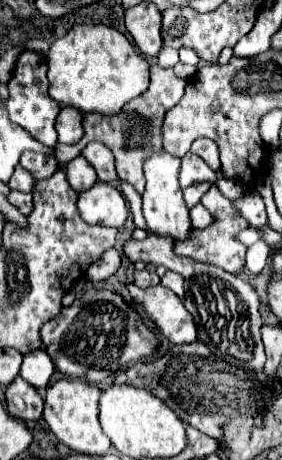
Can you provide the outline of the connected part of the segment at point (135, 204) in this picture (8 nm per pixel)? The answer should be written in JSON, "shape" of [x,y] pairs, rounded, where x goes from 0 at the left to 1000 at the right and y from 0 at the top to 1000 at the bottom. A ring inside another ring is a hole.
{"shape":[[[429,396],[429,417],[436,417],[436,426],[457,439],[457,452],[465,452],[465,465],[472,465],[472,478],[479,478],[479,491],[500,496],[500,500],[514,500],[514,504],[528,504],[521,500],[521,487],[514,487],[514,474],[507,474],[507,461],[500,461],[500,426],[457,400],[443,400],[443,396]]]}

